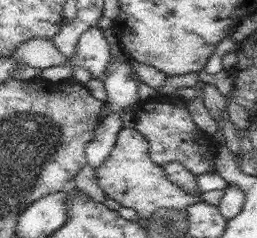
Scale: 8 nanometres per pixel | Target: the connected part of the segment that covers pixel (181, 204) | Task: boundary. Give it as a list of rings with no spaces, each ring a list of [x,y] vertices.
[[[123,127],[119,131],[113,150],[96,170],[98,185],[106,196],[120,202],[122,206],[133,208],[142,222],[158,208],[186,209],[202,200],[199,197],[201,192],[187,192],[167,180],[164,168],[151,160],[149,147],[148,140],[137,129]]]

